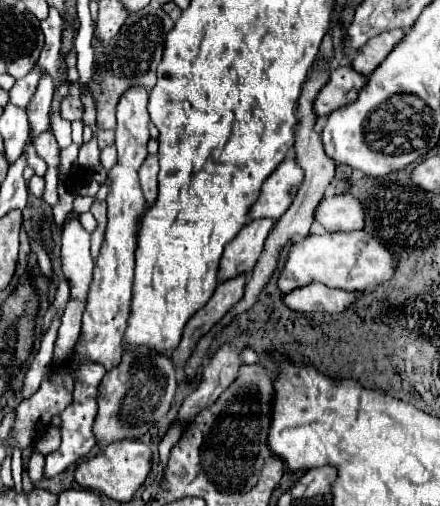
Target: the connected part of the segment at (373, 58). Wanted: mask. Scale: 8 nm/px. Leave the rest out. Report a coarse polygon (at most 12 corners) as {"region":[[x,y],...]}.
{"region":[[402,30],[370,38],[352,60],[368,76],[404,38]]}

